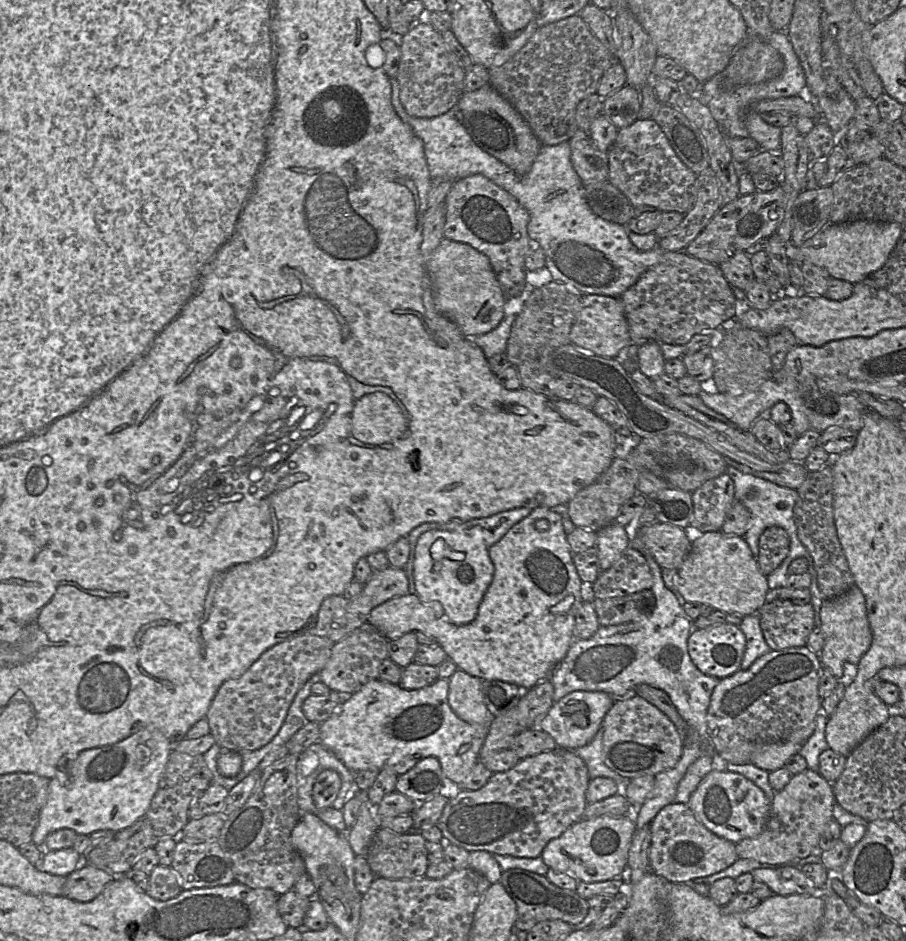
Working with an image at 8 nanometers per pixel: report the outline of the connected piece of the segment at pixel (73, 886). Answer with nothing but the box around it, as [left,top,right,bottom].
[63,864,115,902]

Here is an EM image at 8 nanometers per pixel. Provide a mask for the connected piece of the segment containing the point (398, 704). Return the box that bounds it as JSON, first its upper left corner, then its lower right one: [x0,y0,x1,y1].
[320,678,488,785]

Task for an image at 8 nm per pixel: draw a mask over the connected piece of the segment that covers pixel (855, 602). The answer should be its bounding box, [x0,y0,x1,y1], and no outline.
[818,584,872,680]

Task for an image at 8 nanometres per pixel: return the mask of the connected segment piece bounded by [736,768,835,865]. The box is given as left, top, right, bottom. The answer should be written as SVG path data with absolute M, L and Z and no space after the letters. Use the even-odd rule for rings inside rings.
M807 768L798 774L792 775L785 787L775 792L771 800L770 814L762 832L753 838L745 838L736 843L738 858L753 859L762 864L780 865L805 858L816 852L825 826L834 818L834 802L832 784L819 772Z

